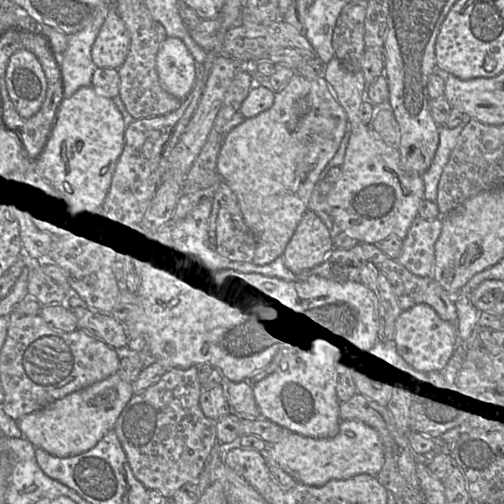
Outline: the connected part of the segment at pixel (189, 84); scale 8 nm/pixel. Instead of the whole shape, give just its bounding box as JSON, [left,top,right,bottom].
[156,37,196,102]

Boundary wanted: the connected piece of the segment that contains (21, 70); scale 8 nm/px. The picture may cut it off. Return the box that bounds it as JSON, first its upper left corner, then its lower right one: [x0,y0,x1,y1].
[5,49,47,118]

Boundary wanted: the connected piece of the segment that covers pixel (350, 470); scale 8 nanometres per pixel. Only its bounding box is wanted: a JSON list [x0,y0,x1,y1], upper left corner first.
[266,419,384,486]

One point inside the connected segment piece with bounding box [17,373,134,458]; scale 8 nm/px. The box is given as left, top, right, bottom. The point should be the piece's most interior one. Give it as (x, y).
(72, 425)

